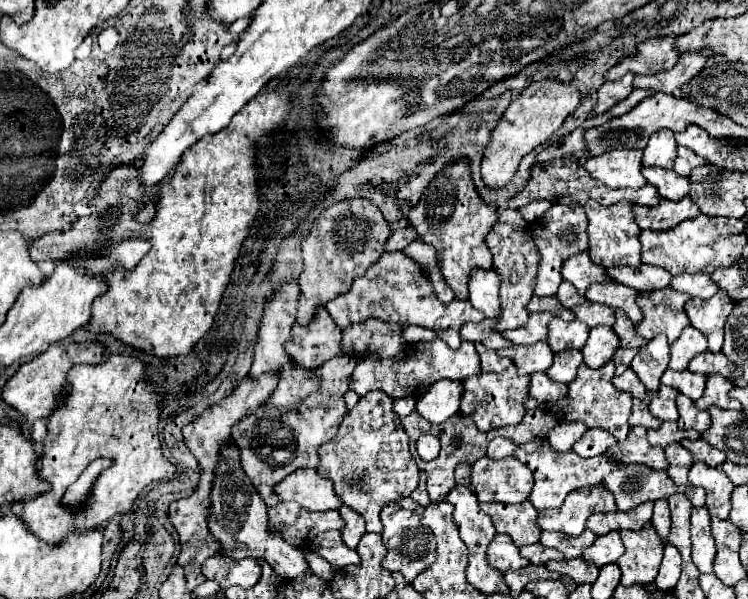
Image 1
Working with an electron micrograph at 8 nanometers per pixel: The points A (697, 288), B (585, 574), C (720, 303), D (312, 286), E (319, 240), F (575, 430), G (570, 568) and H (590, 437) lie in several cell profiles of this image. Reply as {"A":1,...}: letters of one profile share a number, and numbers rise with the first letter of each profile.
{"A":1,"B":2,"C":3,"D":4,"E":4,"F":5,"G":2,"H":6}

